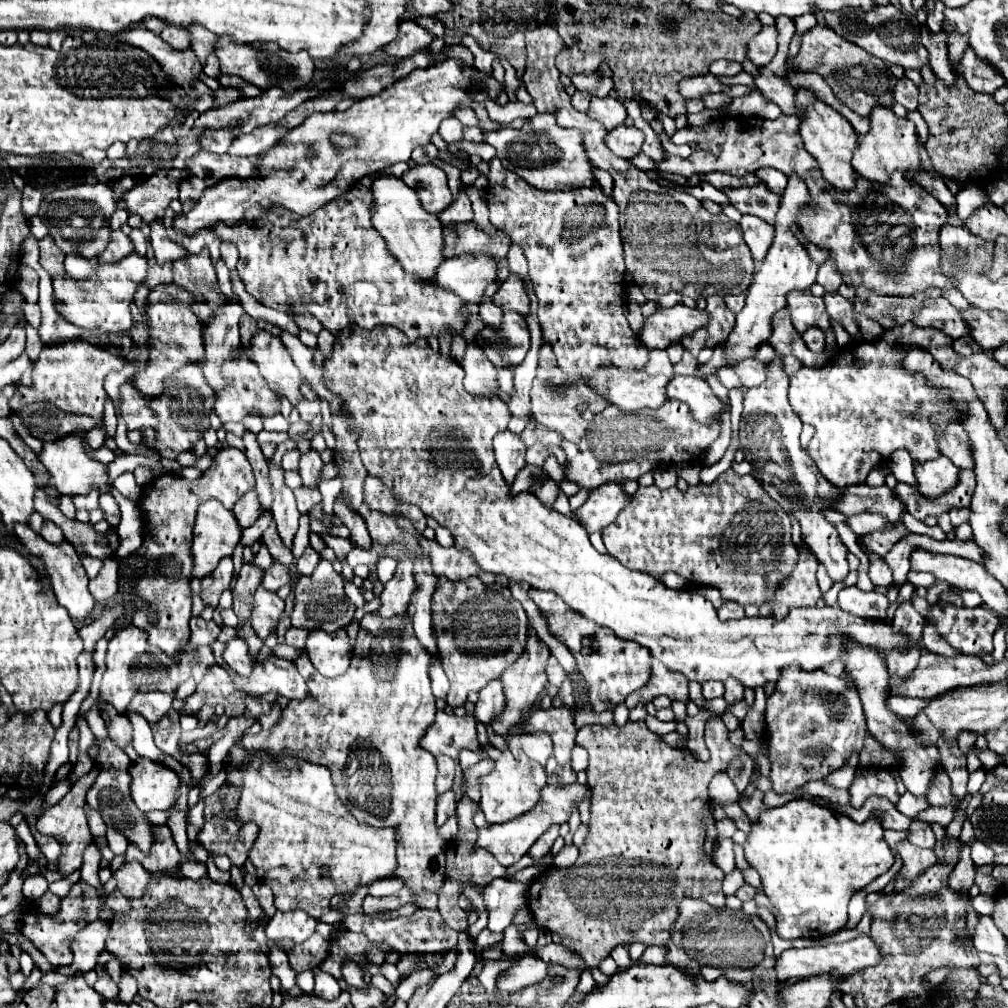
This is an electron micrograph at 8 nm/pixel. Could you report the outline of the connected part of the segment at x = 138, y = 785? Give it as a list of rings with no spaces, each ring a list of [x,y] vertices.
[[[137,757],[131,767],[131,799],[141,811],[169,809],[175,803],[179,777],[173,769],[151,761],[147,757]]]

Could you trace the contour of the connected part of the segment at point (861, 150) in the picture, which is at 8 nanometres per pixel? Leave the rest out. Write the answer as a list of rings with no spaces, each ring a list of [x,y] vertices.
[[[875,105],[873,111],[869,113],[869,131],[867,135],[857,139],[857,149],[853,151],[853,167],[865,175],[867,179],[873,181],[883,181],[889,175],[889,169],[901,169],[905,167],[919,167],[921,159],[917,153],[917,135],[915,135],[915,125],[913,121],[905,117],[897,117],[891,109]]]

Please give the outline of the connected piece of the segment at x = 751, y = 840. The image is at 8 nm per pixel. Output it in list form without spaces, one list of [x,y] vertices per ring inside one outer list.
[[[789,801],[783,807],[765,809],[759,815],[759,821],[753,823],[745,843],[745,861],[759,871],[763,891],[773,901],[771,913],[777,919],[777,935],[783,939],[815,939],[843,929],[851,895],[867,887],[881,873],[889,871],[895,859],[883,839],[883,827],[879,821],[869,819],[859,825],[847,815],[813,801]]]

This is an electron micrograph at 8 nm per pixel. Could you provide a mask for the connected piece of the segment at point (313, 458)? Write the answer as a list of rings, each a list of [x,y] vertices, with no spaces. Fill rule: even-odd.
[[[309,449],[309,453],[301,455],[299,475],[301,475],[305,487],[317,487],[321,467],[323,467],[323,461],[321,461],[320,454],[315,449]]]

